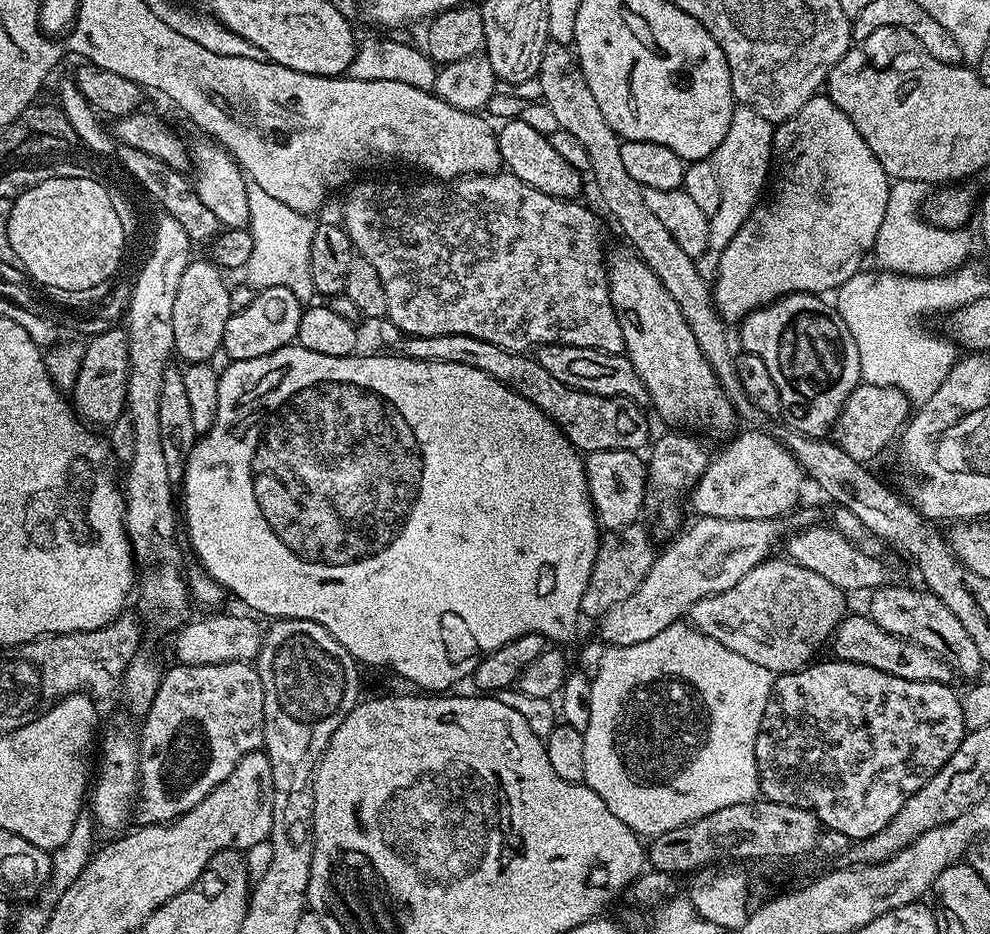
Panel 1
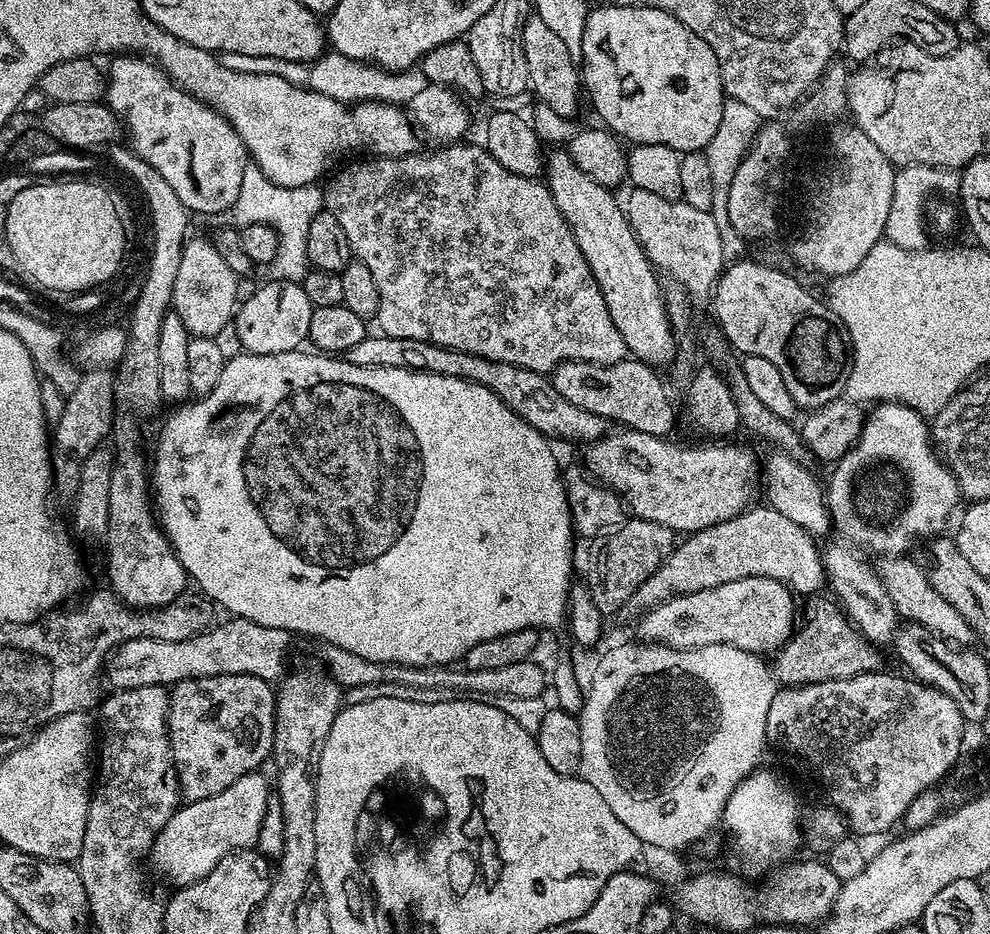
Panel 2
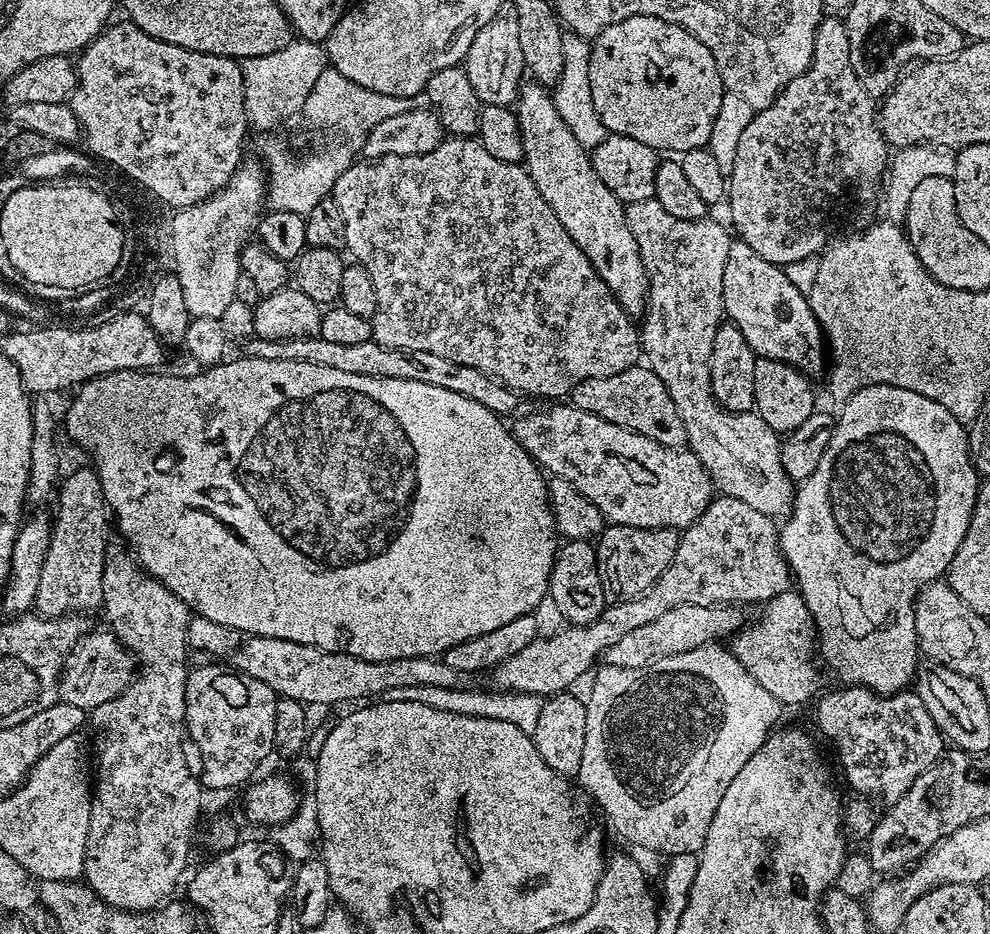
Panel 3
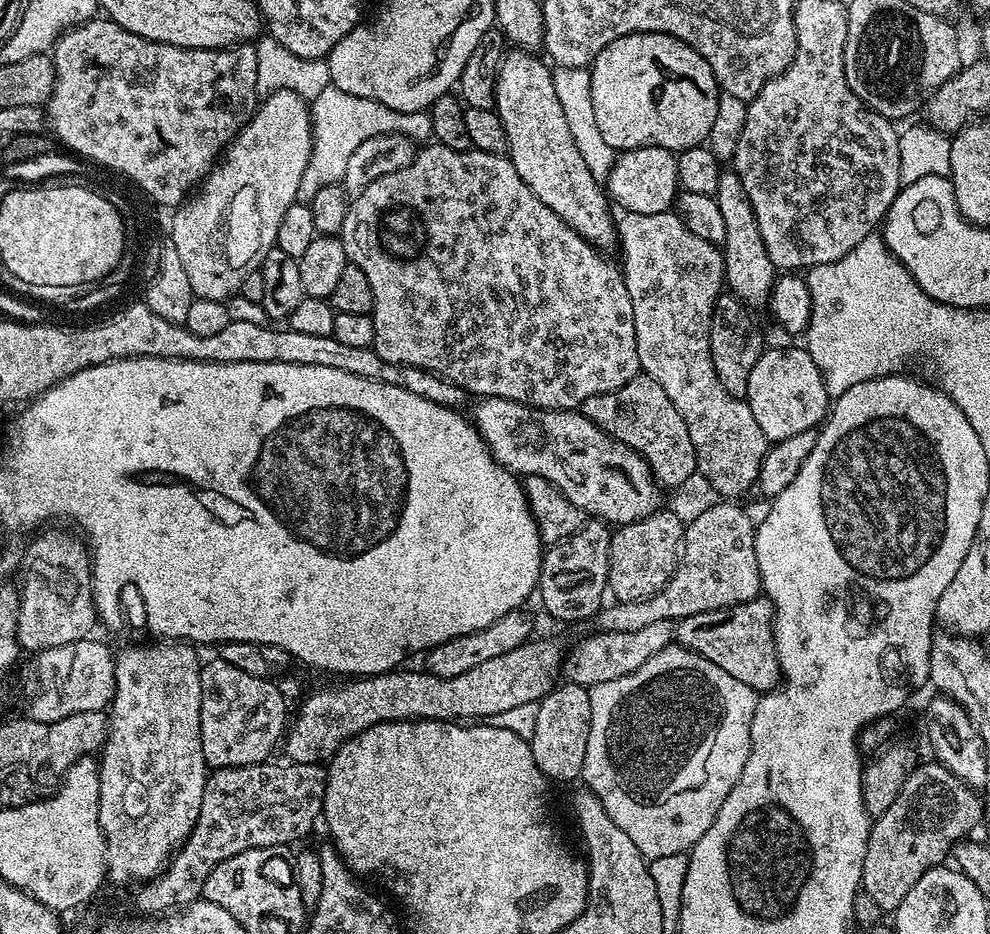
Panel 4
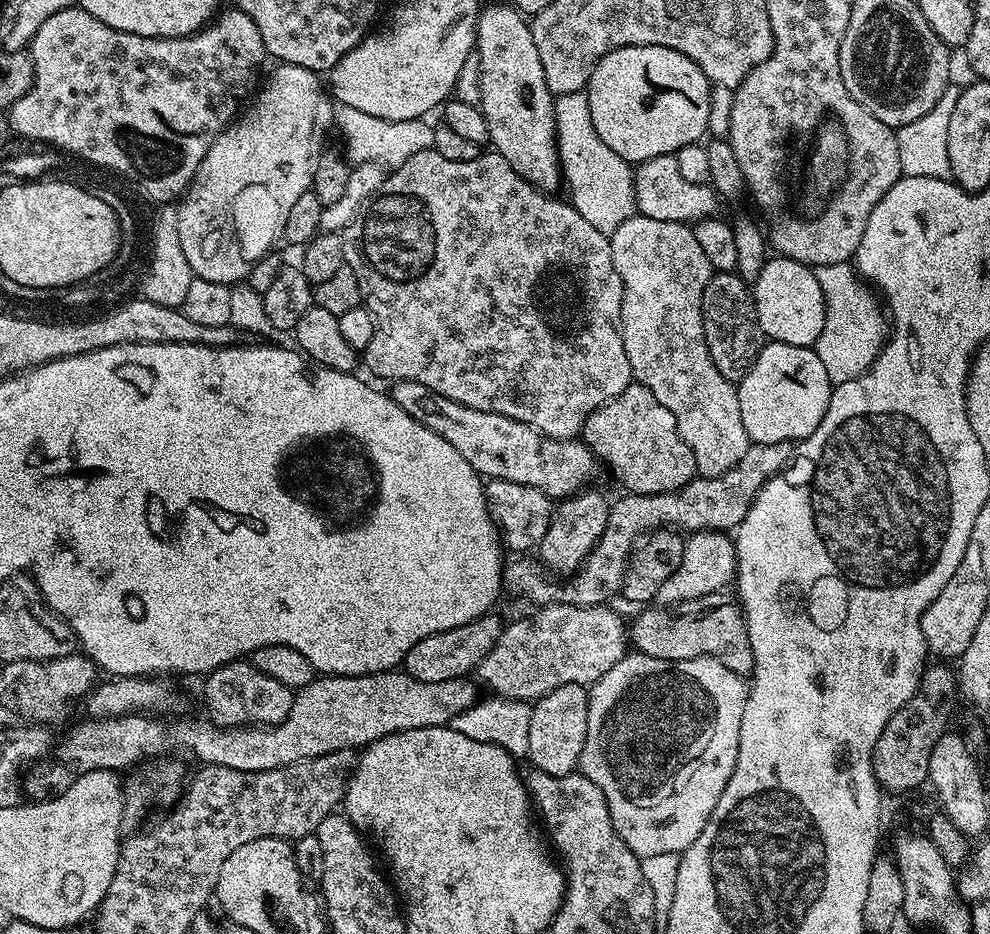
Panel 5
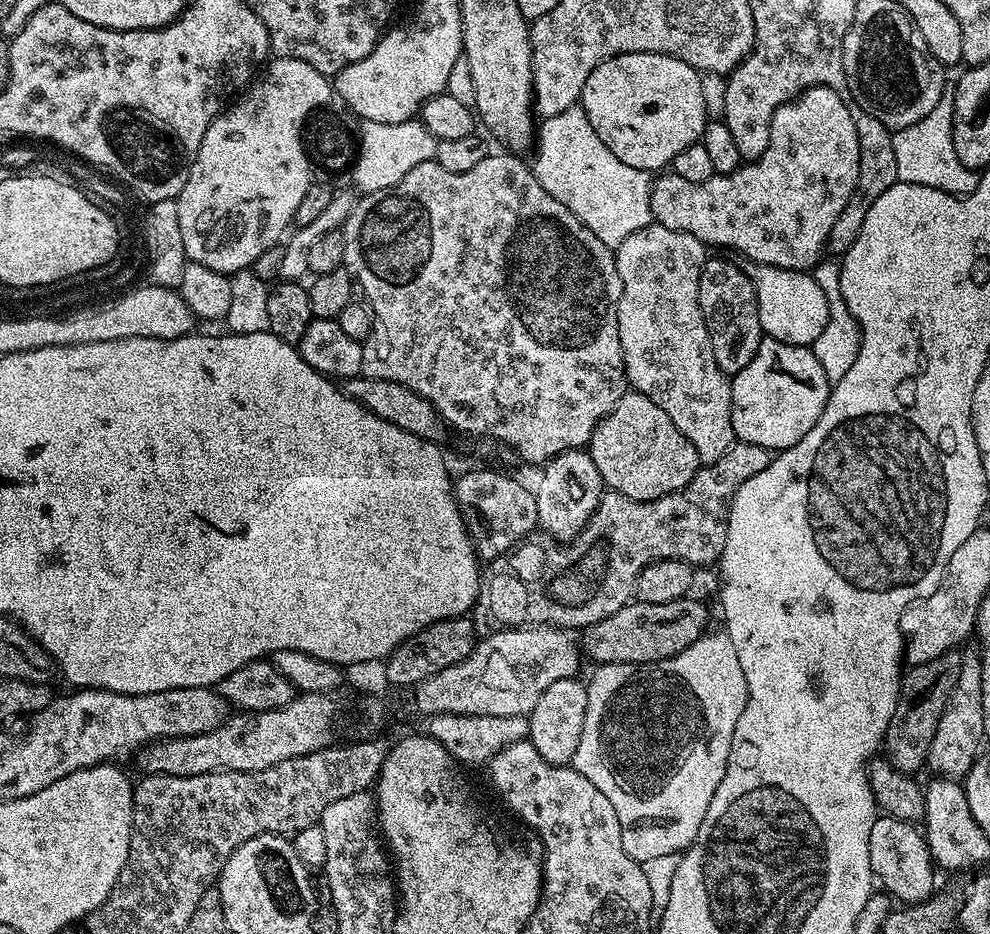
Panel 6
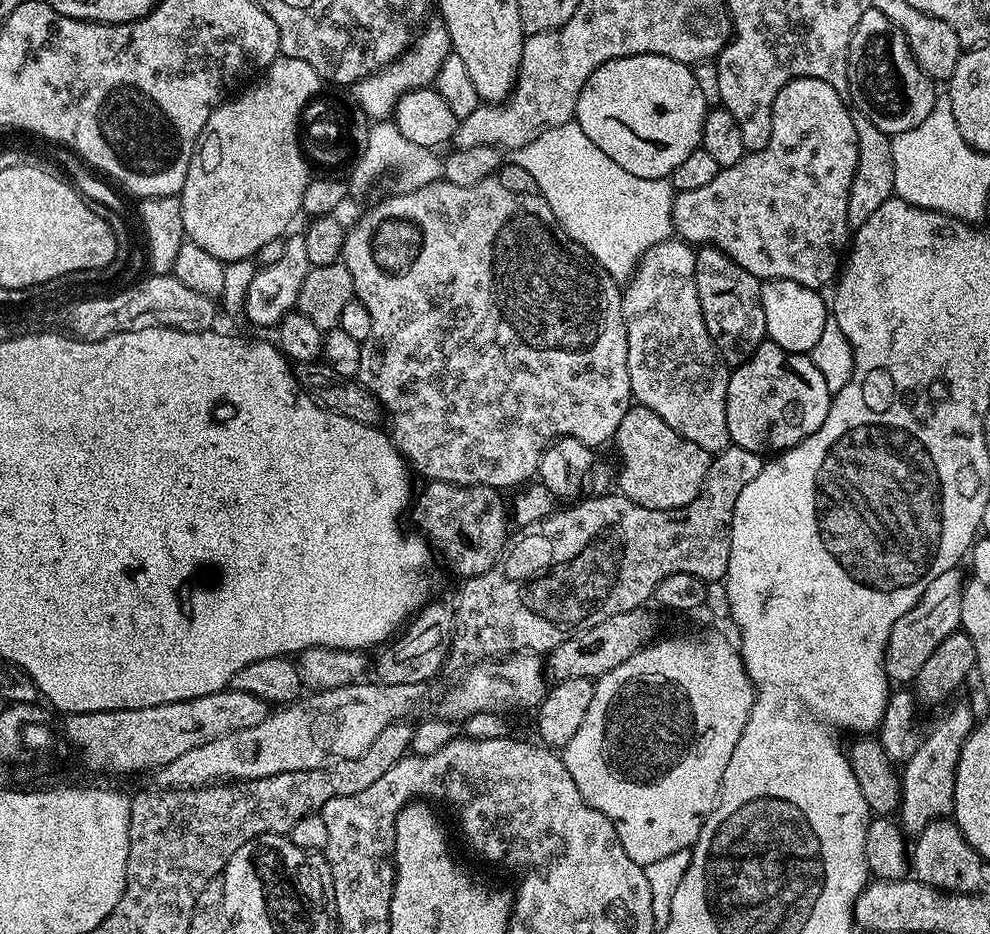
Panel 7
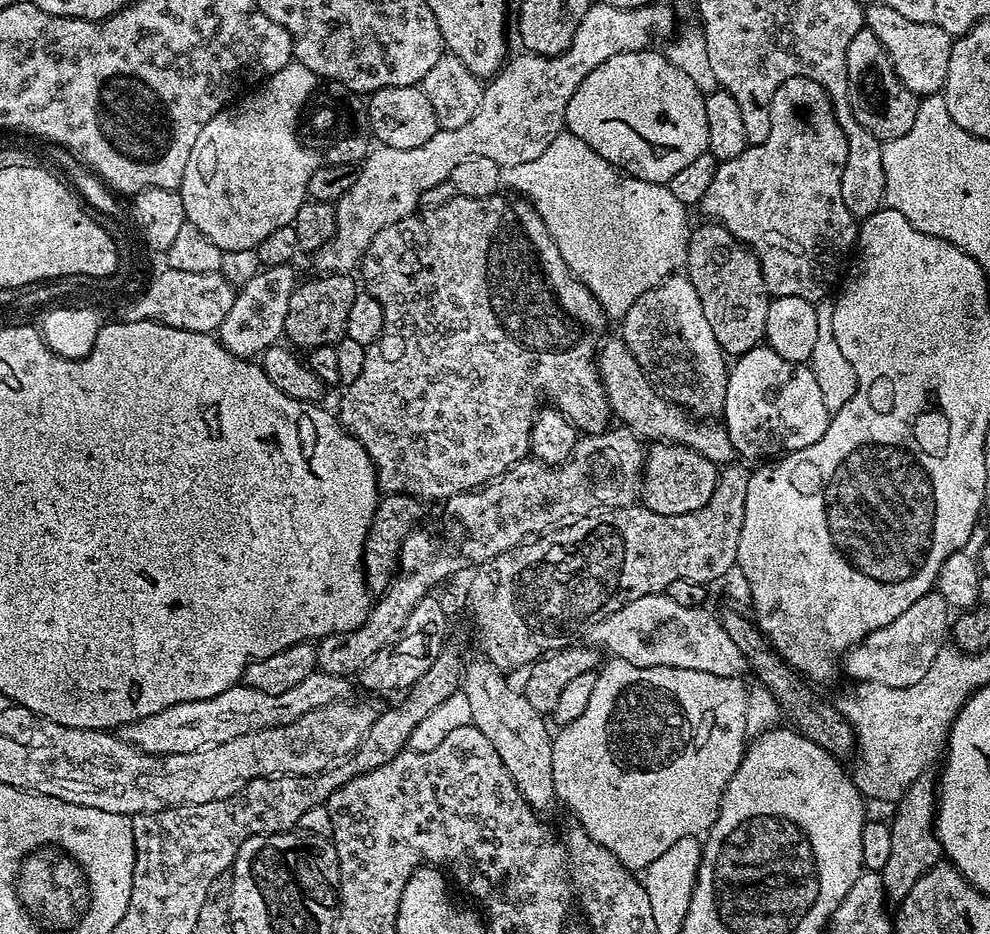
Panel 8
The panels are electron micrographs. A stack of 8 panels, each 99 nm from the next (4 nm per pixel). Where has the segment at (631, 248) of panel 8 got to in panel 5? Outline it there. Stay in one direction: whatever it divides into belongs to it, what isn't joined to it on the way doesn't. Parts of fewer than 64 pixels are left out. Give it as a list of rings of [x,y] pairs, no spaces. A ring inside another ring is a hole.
[[[581,90],[562,94],[555,97],[556,106],[556,148],[560,151],[560,171],[562,173],[563,183],[566,185],[567,195],[570,197],[570,203],[576,207],[578,214],[594,226],[594,230],[605,234],[611,234],[622,226],[622,222],[629,220],[637,211],[638,205],[638,183],[632,177],[634,172],[633,165],[628,164],[602,138],[598,138],[598,130],[594,130],[594,122],[590,118],[590,102],[588,101],[587,91]]]

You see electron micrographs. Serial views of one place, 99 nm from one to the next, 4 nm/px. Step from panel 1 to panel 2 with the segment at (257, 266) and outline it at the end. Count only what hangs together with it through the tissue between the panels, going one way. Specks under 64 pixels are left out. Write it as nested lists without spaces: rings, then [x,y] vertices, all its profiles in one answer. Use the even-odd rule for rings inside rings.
[[[246,166],[242,185],[232,207],[237,225],[265,224],[276,231],[277,250],[270,265],[271,275],[278,280],[303,281],[310,271],[307,256],[307,231],[310,222],[324,208],[324,192],[316,186],[307,188],[279,188],[260,175],[259,168]]]

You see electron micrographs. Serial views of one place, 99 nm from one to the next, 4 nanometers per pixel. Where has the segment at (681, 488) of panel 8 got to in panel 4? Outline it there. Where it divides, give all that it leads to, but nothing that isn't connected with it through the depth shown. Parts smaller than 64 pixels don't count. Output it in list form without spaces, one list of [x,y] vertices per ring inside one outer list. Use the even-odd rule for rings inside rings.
[[[643,374],[630,378],[630,382],[618,390],[586,398],[578,410],[607,436],[633,448],[648,463],[661,489],[680,488],[691,476],[697,475],[694,442],[690,442],[690,434],[686,434],[686,422],[682,422],[682,414],[674,410],[674,402],[670,402],[666,390],[662,390],[654,378]]]

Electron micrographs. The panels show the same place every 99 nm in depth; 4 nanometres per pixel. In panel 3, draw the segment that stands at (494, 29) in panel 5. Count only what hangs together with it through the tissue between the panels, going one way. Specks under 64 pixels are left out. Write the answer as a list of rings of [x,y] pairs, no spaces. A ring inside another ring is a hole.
[[[528,82],[520,89],[514,111],[524,135],[523,167],[528,169],[534,186],[554,210],[558,222],[578,242],[578,250],[590,258],[594,270],[606,282],[610,294],[633,318],[643,317],[648,298],[648,272],[640,257],[638,242],[626,222],[625,205],[612,187],[601,178],[589,153],[570,134],[562,114],[554,106],[549,89]]]

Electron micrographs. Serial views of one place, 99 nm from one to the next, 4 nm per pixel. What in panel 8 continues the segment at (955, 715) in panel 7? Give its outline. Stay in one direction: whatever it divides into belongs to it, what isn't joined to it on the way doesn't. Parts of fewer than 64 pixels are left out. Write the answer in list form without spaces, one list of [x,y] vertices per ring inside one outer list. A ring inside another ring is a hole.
[[[931,775],[919,776],[895,805],[896,817],[890,820],[890,858],[880,872],[884,883],[884,895],[889,901],[902,902],[913,889],[918,878],[926,874],[941,859],[940,840],[936,837],[936,806],[938,784]]]

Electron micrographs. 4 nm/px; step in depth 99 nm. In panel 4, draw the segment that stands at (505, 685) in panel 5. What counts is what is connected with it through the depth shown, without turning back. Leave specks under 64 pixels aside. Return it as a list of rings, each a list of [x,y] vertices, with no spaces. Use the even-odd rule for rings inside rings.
[[[671,620],[654,622],[654,626],[642,626],[642,630],[626,630],[625,632],[593,631],[593,636],[580,640],[572,649],[567,649],[562,660],[562,672],[573,684],[591,686],[602,682],[614,682],[614,678],[622,678],[642,662],[654,658],[658,650],[669,647],[674,640],[674,624]]]

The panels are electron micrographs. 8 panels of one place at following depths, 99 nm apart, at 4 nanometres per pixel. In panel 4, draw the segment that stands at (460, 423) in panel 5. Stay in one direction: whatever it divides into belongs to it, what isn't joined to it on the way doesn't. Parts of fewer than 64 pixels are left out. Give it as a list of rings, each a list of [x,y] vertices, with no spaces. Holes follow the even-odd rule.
[[[485,396],[475,401],[476,409],[470,419],[486,442],[496,463],[517,477],[537,476],[546,478],[574,506],[578,506],[589,517],[604,521],[609,526],[632,524],[646,518],[661,507],[662,489],[652,477],[652,469],[633,448],[607,436],[599,426],[590,422],[579,410],[555,412],[545,408],[532,408],[529,404],[514,402],[497,396]]]

